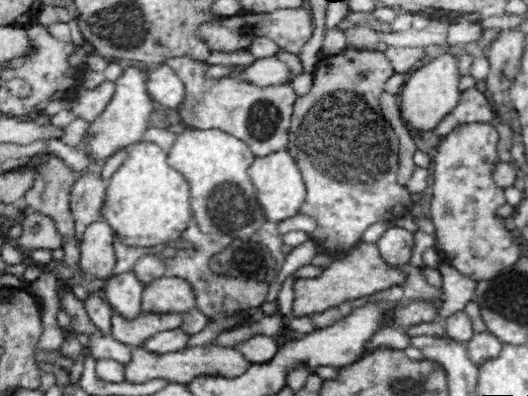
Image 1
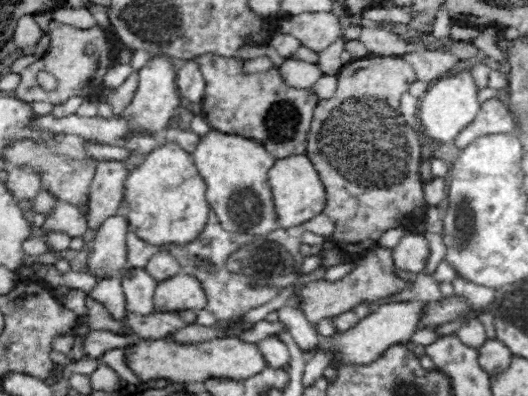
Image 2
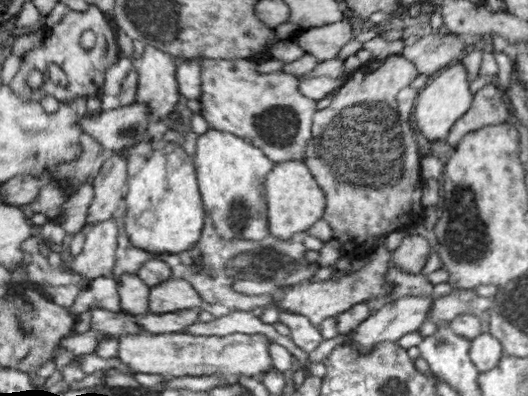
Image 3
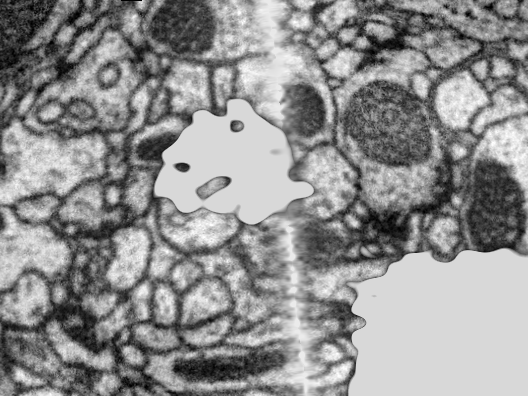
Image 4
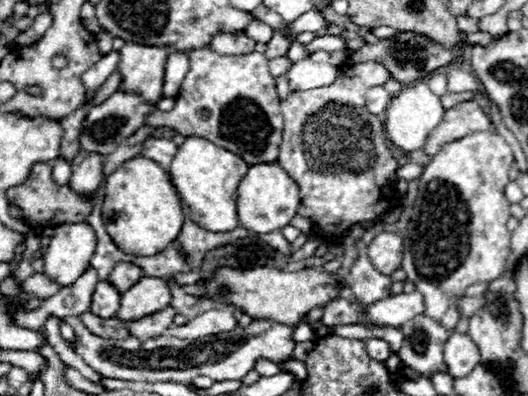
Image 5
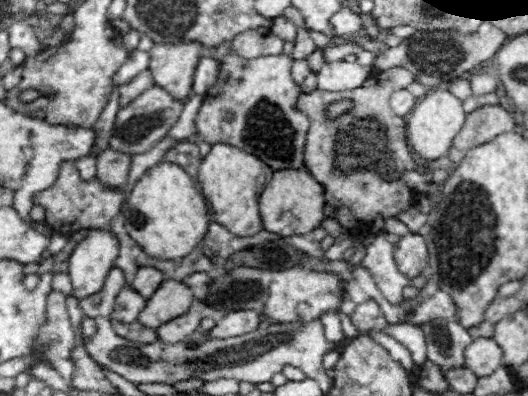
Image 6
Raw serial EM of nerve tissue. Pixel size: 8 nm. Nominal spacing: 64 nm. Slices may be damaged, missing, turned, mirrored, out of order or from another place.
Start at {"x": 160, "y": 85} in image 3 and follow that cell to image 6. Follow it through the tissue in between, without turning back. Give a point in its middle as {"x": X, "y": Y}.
{"x": 174, "y": 68}

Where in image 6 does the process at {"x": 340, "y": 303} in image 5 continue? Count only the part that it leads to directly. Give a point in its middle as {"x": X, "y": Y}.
{"x": 368, "y": 317}

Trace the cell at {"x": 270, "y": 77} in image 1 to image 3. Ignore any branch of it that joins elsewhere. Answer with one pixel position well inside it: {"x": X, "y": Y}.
{"x": 317, "y": 88}

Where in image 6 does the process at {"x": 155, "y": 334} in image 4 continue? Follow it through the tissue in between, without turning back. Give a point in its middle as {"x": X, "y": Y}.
{"x": 137, "y": 333}

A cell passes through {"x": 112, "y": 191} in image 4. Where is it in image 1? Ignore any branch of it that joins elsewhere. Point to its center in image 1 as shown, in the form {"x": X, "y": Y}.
{"x": 38, "y": 231}

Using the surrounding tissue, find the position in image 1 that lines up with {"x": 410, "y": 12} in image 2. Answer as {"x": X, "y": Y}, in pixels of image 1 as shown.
{"x": 383, "y": 7}

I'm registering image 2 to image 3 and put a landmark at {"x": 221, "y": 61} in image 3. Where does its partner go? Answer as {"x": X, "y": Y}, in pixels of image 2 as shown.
{"x": 224, "y": 56}

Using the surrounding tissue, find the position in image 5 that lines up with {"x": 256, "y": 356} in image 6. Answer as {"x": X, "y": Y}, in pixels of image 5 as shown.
{"x": 230, "y": 354}

